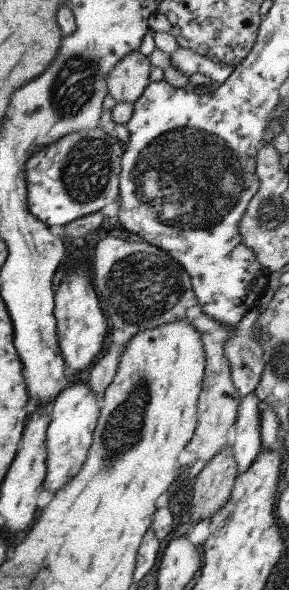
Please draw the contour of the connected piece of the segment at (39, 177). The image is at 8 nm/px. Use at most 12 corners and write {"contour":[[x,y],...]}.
{"contour":[[99,126],[25,162],[27,207],[47,227],[119,196],[124,145]]}

